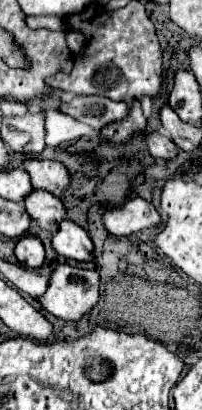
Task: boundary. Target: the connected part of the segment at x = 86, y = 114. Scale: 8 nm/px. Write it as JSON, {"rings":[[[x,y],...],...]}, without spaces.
{"rings":[[[75,97],[71,99],[69,103],[63,103],[61,105],[61,111],[71,115],[73,119],[81,121],[81,123],[87,123],[91,125],[93,129],[101,131],[105,125],[109,123],[115,123],[115,121],[121,121],[127,117],[129,113],[129,105],[119,101],[111,101],[111,99],[103,99],[103,97]]]}

